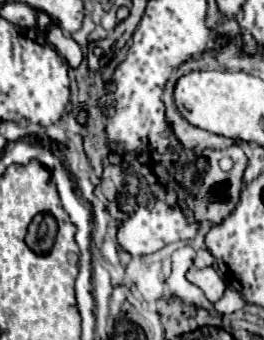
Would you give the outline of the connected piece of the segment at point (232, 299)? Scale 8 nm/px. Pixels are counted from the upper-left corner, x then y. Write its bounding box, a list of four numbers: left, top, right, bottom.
[214,286,246,314]

